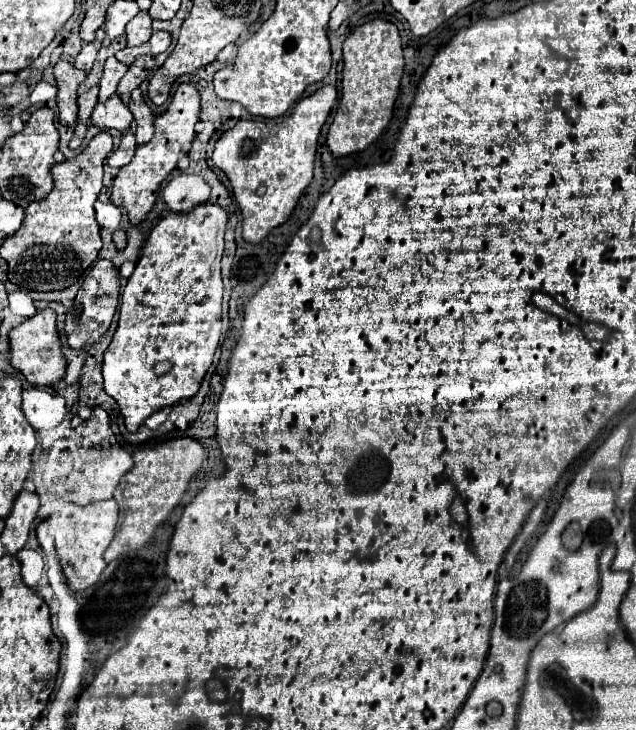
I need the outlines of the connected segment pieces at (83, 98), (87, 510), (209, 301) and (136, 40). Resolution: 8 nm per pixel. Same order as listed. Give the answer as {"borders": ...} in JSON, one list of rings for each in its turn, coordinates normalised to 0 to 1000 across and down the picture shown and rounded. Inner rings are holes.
{"borders":[[[[143,119],[140,125],[134,125],[131,130],[124,130],[121,136],[121,144],[124,144],[124,160],[121,160],[121,174],[118,174],[118,185],[115,185],[115,196],[108,199],[112,204],[121,204],[127,196],[127,190],[134,188],[134,177],[137,177],[137,166],[143,160],[143,152],[146,147],[153,144],[153,127],[156,127],[156,119]]],[[[171,684],[171,686],[143,689],[134,695],[105,689],[80,708],[90,760],[93,760],[93,768],[96,768],[96,777],[112,810],[134,810],[137,804],[146,804],[153,793],[159,790],[162,779],[168,777],[162,766],[162,755],[168,752],[168,747],[175,744],[181,733],[184,705],[187,705],[184,689]]],[[[319,278],[297,292],[263,292],[228,330],[225,352],[193,396],[187,445],[162,492],[162,533],[184,549],[187,566],[193,568],[203,590],[215,590],[219,582],[244,563],[288,547],[300,547],[313,536],[313,527],[335,497],[347,462],[347,349],[354,336],[354,311],[354,286],[335,278]],[[250,495],[266,495],[272,503],[247,516],[241,503]]],[[[222,15],[209,29],[200,32],[200,40],[197,40],[200,62],[212,64],[212,62],[222,62],[222,59],[231,59],[234,51],[237,51],[237,45],[241,45],[241,40],[237,40],[237,23],[234,23],[234,18]]]]}

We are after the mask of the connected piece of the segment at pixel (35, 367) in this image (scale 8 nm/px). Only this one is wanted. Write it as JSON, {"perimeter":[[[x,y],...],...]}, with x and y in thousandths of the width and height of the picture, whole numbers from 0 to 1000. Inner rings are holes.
{"perimeter":[[[68,423],[55,429],[49,437],[39,437],[30,448],[14,456],[14,497],[39,514],[49,527],[83,527],[99,519],[102,514],[102,492],[96,486],[96,467],[86,448],[86,426]]]}

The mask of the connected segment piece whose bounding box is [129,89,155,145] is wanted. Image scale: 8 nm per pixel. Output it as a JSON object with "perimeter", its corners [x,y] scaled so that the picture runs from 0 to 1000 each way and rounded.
{"perimeter":[[[212,122],[206,127],[206,141],[203,141],[203,149],[212,160],[212,168],[215,168],[215,179],[212,179],[212,188],[215,188],[215,196],[231,196],[237,188],[241,188],[241,163],[244,158],[237,155],[237,149],[231,147],[231,141],[225,138],[225,130],[222,130],[222,122]]]}

